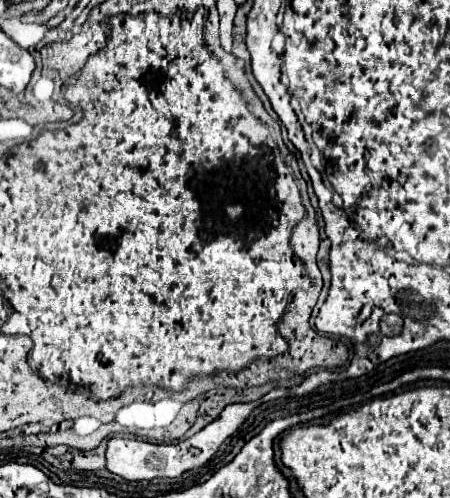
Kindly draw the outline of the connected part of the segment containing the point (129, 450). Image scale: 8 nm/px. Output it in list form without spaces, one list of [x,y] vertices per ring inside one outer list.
[[[260,398],[256,402],[228,404],[216,420],[212,420],[208,426],[204,426],[192,438],[186,438],[184,442],[178,442],[178,444],[158,444],[158,442],[148,442],[148,440],[114,436],[106,448],[106,468],[130,482],[152,480],[152,478],[176,478],[176,476],[184,474],[186,470],[204,466],[210,460],[210,456],[216,454],[216,450],[222,446],[222,442],[228,436],[232,436],[248,420],[252,410],[265,402],[266,398]]]

